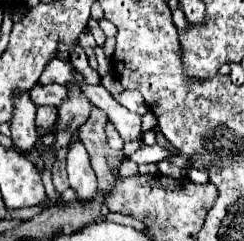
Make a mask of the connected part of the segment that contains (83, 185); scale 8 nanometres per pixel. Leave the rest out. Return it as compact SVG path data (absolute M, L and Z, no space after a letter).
M72 142L68 150L68 180L70 188L76 192L78 202L88 202L96 196L96 176L88 162L88 154L82 142Z

